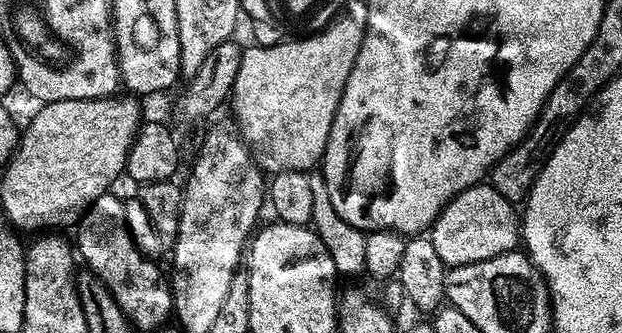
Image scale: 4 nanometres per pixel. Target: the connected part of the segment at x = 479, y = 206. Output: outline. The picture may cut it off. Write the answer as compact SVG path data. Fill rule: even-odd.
M483 181L464 189L445 207L430 228L428 237L447 268L459 267L472 265L476 261L488 261L515 250L522 237L522 225L515 204L500 197L489 182Z

